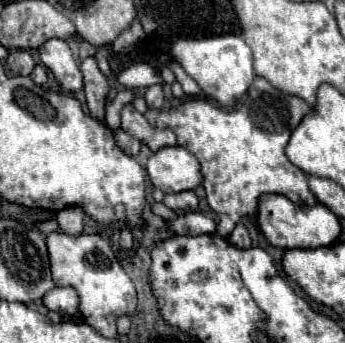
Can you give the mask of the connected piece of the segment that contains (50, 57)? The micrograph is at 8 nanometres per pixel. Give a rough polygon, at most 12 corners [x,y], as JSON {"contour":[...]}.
{"contour":[[48,39],[40,61],[66,91],[82,89],[82,71],[68,43]]}

